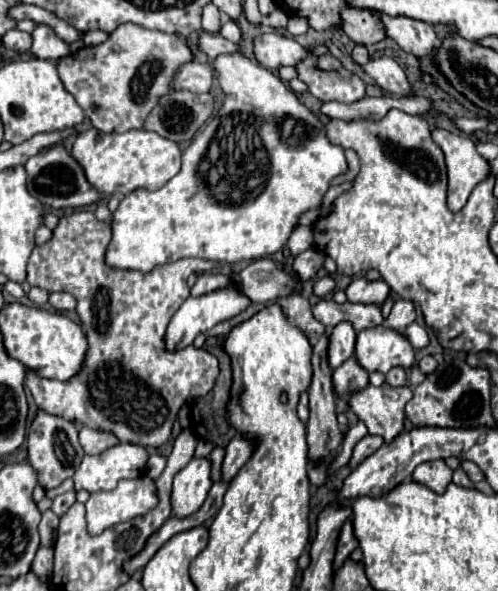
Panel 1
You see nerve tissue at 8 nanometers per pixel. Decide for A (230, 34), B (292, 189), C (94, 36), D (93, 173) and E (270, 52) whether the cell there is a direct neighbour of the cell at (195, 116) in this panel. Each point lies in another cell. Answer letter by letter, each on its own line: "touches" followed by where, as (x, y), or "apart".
A: apart
B: touches (201, 127)
C: apart
D: touches (163, 136)
E: apart

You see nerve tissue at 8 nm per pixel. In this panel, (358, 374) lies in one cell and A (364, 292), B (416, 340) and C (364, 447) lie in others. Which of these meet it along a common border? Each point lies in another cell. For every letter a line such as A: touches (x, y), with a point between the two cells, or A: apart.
A: apart
B: apart
C: apart

